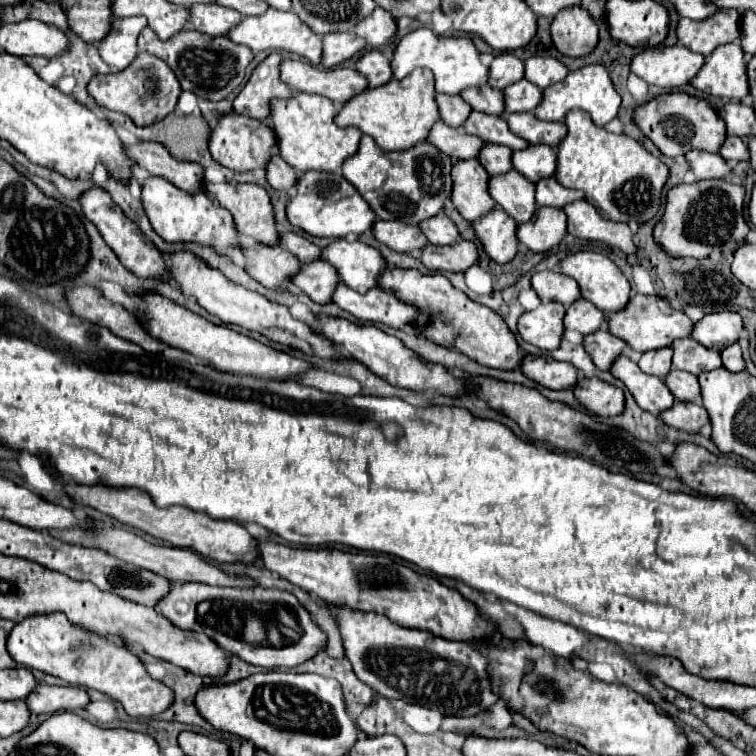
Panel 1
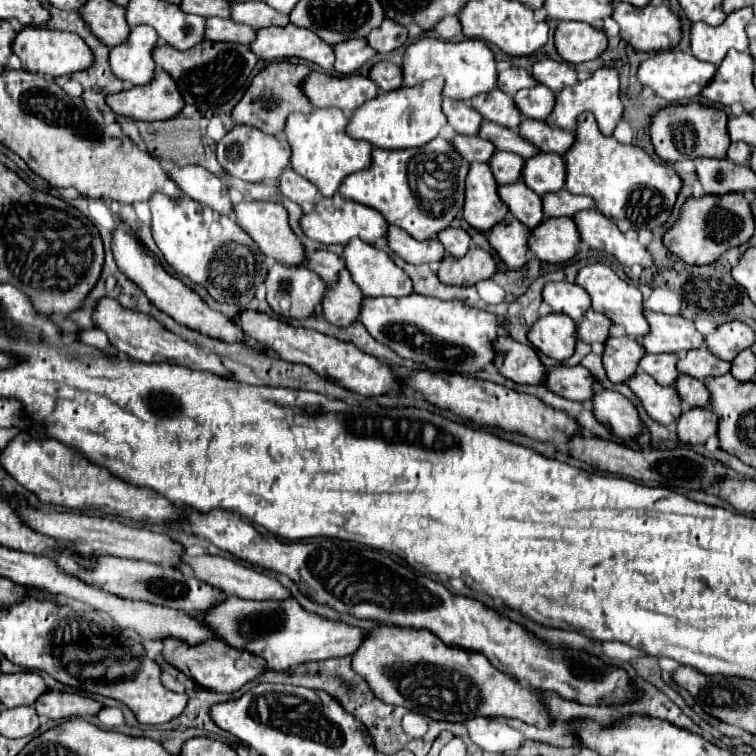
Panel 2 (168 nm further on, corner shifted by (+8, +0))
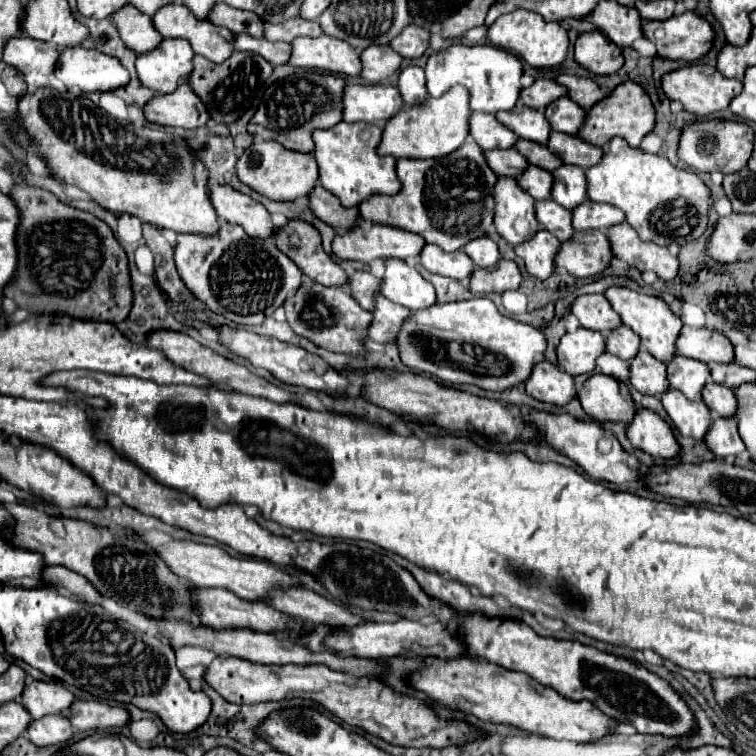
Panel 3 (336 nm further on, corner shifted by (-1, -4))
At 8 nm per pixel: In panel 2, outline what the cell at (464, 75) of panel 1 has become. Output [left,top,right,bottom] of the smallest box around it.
[402,36,496,100]

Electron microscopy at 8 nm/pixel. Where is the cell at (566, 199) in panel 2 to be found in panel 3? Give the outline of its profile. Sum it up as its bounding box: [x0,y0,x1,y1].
[573,200,625,230]

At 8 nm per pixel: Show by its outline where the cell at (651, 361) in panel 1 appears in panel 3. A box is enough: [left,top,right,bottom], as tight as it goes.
[667,356,711,400]

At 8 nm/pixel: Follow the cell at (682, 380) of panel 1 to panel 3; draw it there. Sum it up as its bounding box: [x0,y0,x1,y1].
[703,382,737,418]

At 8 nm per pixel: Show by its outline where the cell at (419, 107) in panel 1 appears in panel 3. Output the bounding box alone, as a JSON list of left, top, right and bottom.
[379,86,469,158]

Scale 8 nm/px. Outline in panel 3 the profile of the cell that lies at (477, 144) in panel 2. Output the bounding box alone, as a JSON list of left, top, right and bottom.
[485,148,529,178]

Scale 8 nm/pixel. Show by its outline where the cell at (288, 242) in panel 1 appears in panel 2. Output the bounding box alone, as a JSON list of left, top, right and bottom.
[306,250,344,282]

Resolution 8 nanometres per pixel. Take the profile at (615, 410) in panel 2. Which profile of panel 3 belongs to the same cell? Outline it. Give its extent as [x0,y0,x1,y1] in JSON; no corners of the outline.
[627,408,681,460]

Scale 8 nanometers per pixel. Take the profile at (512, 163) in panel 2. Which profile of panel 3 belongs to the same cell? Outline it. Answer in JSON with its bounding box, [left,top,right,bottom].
[517,166,553,200]

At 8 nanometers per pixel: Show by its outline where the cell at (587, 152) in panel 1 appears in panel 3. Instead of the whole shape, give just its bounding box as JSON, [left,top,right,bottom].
[585,138,713,246]

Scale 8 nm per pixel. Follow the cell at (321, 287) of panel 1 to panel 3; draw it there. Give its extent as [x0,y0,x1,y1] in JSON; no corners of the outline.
[369,296,411,344]

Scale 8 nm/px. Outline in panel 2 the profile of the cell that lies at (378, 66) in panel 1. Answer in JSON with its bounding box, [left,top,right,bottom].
[370,60,402,92]

